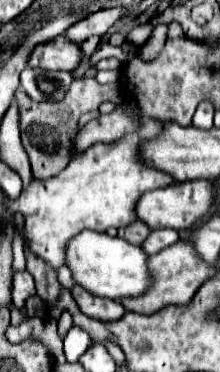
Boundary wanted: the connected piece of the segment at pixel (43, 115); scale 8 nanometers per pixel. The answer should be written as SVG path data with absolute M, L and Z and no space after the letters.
M86 77L74 79L68 93L64 95L64 101L56 101L56 103L36 103L24 91L16 91L22 145L30 157L34 177L38 179L52 177L68 165L68 159L72 159L72 153L68 153L68 149L78 131L78 117L86 111L98 109L98 105L104 101L112 101L116 105L122 103L122 93L118 83L100 85L96 79L86 79Z

